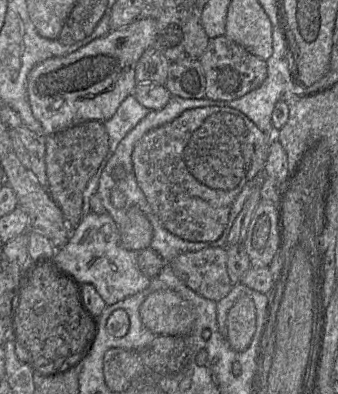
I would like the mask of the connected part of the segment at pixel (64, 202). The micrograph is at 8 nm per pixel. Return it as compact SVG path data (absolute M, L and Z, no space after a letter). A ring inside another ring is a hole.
M88 121L65 129L46 138L47 191L63 213L71 229L83 217L83 192L109 151L109 137L100 121Z

